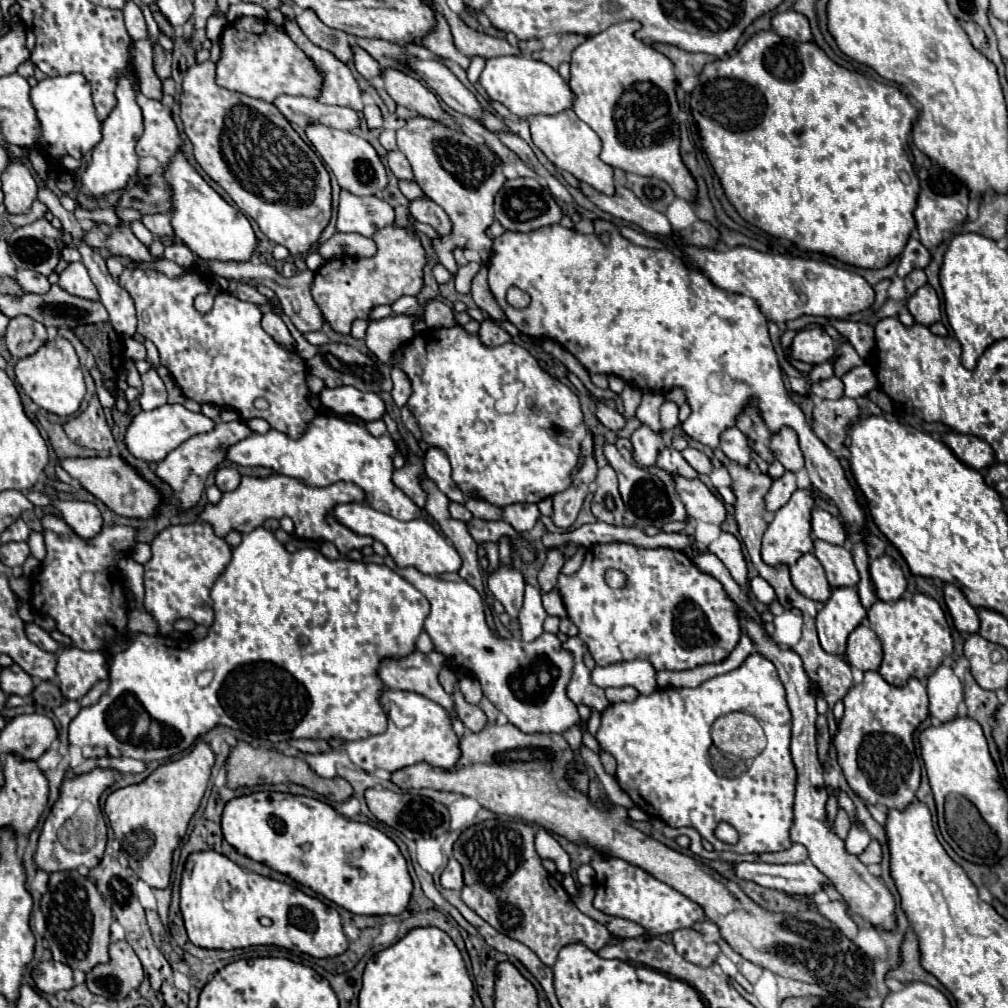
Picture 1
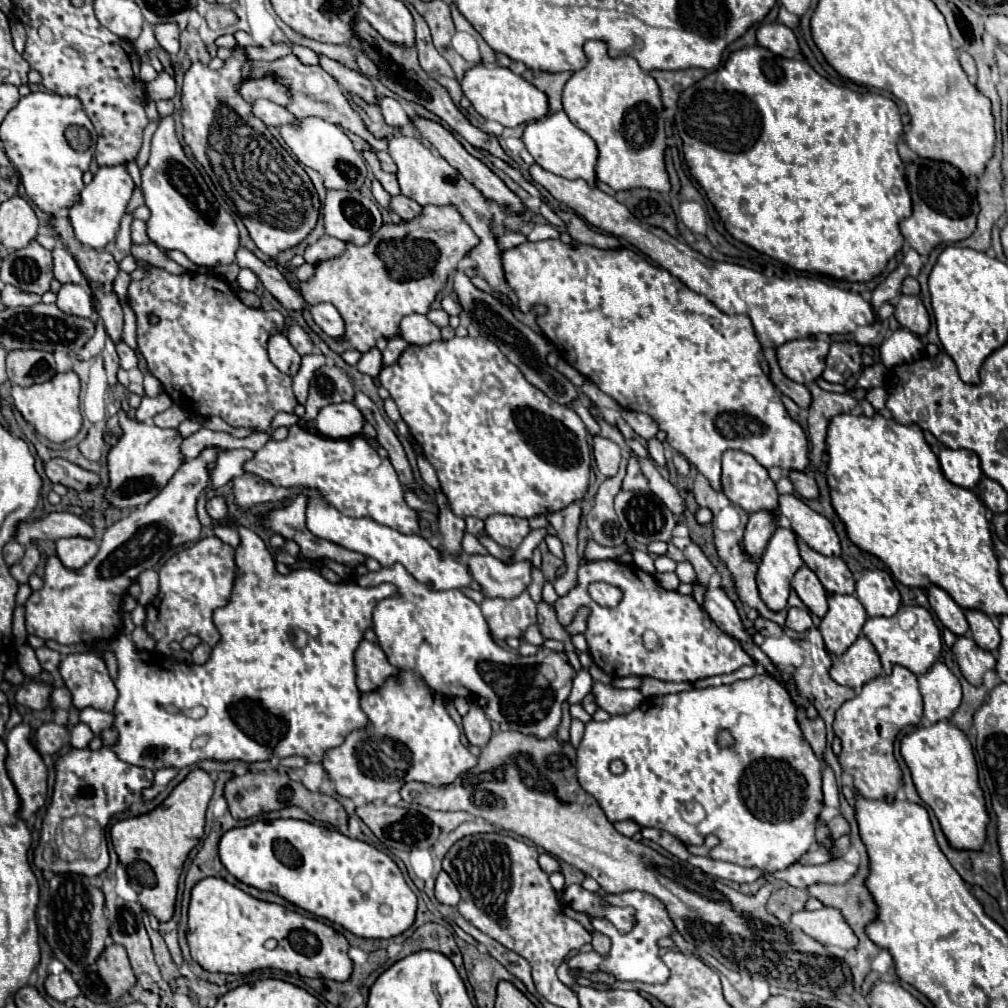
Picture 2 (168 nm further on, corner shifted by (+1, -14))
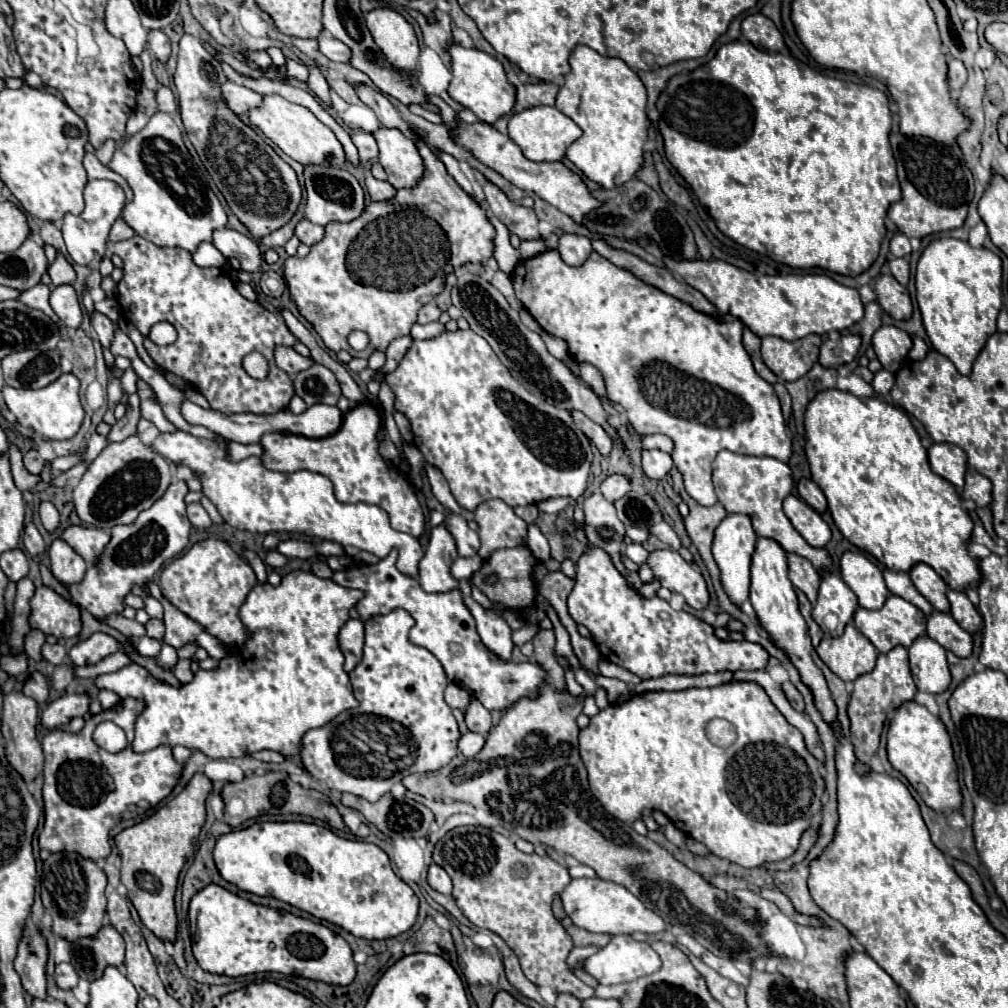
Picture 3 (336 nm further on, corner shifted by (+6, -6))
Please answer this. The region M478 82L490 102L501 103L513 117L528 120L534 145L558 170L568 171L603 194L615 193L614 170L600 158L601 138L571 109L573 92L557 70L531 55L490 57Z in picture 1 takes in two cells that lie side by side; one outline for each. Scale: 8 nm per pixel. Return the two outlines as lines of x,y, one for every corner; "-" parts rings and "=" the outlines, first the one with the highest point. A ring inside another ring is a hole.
519,54
488,58
484,62
478,82
485,89
490,102
505,105
516,118
528,119
532,115
560,113
571,108
574,98
568,83
558,71
531,55
=
565,109
552,115
532,115
527,120
534,145
558,170
568,171
576,179
591,185
603,194
612,195
615,193
614,170
600,158
601,138
587,123
575,115
573,109

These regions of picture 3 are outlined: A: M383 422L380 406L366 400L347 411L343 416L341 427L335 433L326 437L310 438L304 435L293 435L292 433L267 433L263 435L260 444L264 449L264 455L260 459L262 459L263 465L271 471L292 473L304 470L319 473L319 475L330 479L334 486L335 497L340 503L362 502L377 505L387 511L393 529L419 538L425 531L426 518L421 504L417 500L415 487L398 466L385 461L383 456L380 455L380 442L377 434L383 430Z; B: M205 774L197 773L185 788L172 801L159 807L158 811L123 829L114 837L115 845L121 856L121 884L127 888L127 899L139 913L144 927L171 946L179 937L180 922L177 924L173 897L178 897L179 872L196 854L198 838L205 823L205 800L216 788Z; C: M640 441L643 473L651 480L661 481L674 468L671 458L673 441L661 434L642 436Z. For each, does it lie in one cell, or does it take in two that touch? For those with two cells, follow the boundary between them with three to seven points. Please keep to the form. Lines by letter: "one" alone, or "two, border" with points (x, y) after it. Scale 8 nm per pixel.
A: one
B: one
C: two, border (642, 451), (657, 448), (670, 454)

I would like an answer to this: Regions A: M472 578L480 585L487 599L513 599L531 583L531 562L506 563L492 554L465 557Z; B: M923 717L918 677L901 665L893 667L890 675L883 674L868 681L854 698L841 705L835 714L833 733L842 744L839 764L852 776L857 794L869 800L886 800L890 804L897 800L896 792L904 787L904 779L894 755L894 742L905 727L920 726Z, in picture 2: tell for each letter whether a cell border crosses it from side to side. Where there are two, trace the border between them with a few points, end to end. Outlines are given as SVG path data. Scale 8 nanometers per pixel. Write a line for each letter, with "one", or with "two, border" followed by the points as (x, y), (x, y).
A: one
B: one

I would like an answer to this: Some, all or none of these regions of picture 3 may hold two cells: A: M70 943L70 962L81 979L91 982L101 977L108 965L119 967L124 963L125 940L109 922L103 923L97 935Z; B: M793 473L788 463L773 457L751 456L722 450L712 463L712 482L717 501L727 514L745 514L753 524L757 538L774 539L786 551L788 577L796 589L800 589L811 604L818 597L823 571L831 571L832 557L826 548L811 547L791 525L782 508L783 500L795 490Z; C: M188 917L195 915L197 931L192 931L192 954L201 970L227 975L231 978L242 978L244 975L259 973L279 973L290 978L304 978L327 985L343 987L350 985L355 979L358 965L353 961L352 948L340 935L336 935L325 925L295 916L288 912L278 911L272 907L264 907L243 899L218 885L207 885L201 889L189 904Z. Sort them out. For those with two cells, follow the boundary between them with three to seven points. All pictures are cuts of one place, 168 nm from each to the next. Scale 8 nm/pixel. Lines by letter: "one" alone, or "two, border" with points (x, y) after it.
A: one
B: two, border (787, 553), (795, 552), (804, 556), (821, 572)
C: one

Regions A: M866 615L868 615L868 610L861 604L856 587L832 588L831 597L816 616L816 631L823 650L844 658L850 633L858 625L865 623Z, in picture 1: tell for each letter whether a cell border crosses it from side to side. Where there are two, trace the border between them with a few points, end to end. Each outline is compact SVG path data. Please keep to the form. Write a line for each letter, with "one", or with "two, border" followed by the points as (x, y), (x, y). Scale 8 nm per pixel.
A: one

